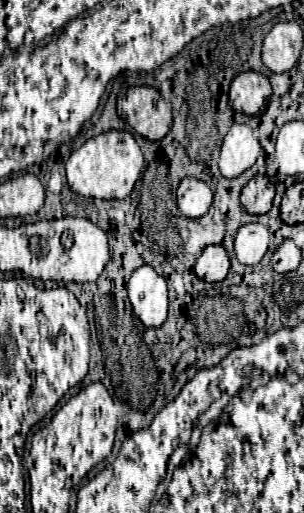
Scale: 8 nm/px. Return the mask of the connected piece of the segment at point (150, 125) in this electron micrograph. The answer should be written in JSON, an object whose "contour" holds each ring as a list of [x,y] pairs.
{"contour":[[[135,86],[117,96],[117,114],[143,138],[155,142],[171,130],[171,104],[151,86]]]}

